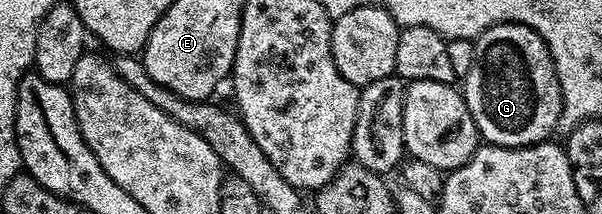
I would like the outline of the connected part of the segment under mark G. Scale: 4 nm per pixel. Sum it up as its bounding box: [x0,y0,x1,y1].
[462,23,564,147]

